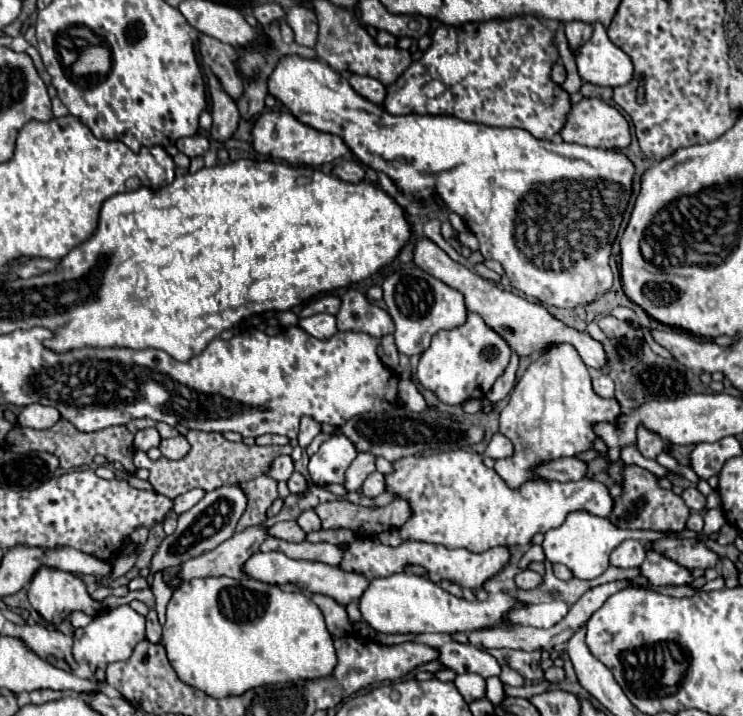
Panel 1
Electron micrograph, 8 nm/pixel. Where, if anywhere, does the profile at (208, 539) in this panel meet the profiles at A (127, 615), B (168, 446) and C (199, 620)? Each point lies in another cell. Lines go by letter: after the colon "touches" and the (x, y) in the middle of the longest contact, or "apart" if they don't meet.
A: apart
B: apart
C: apart

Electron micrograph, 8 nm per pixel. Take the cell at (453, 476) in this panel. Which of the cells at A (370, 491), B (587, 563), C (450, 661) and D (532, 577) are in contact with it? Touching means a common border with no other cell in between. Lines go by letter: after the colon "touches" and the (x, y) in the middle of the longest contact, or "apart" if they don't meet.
A: touches (385, 483)
B: touches (576, 510)
C: apart
D: apart

